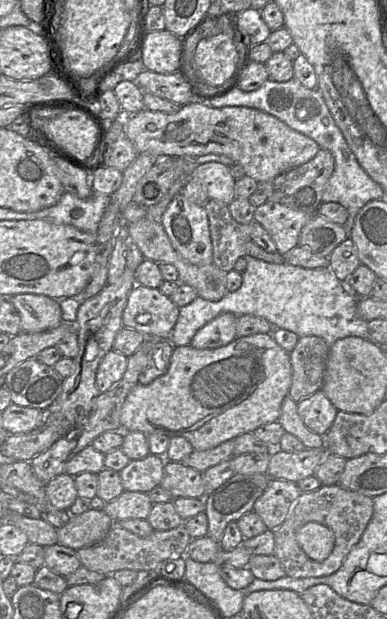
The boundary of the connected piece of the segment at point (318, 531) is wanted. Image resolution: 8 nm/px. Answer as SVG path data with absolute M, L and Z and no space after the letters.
M310 522L298 530L296 540L311 560L322 562L331 554L335 537L332 530L325 525Z

